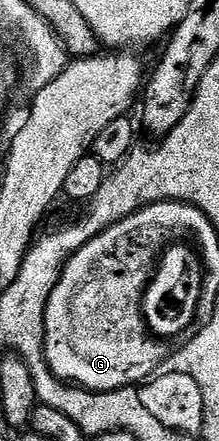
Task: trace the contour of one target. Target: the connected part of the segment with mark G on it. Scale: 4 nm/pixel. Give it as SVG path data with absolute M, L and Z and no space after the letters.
M159 201L147 205L126 219L114 223L99 233L86 247L82 247L64 265L58 283L46 303L44 312L44 362L52 374L65 383L98 393L124 389L146 380L158 366L172 356L174 338L160 334L147 320L149 282L162 267L163 257L175 249L183 249L189 256L198 255L193 248L194 237L186 227L176 224L180 217L188 217L188 206L180 201Z

